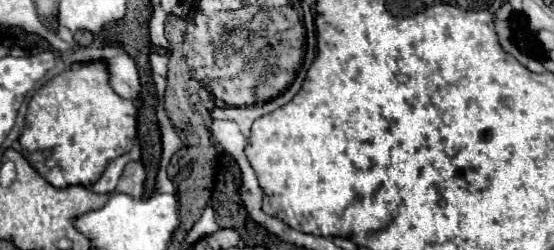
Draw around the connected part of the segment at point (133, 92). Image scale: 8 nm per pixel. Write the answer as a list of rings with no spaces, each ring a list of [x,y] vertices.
[[[98,47],[98,49],[80,49],[74,51],[72,55],[64,57],[66,63],[74,63],[74,61],[92,61],[92,59],[102,59],[108,63],[110,69],[110,85],[112,89],[130,101],[138,101],[140,99],[140,77],[138,77],[138,69],[136,63],[132,61],[132,57],[120,49],[120,47]]]

